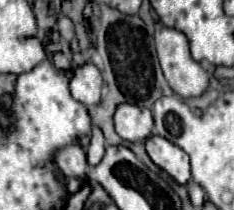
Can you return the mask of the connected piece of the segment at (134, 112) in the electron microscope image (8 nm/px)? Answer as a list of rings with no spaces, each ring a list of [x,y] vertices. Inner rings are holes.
[[[121,103],[115,111],[115,129],[125,141],[145,141],[151,135],[153,115],[147,107]]]

